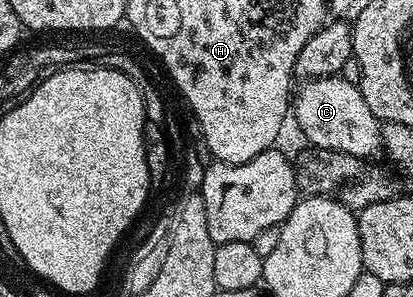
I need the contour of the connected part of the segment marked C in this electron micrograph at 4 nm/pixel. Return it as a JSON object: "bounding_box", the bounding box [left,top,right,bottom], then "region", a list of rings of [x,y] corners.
{"bounding_box":[292,74,383,158],"region":[[[340,74],[337,76],[325,76],[324,78],[320,78],[319,80],[307,80],[305,83],[301,85],[302,89],[297,89],[296,95],[292,100],[292,120],[298,123],[298,128],[303,132],[304,135],[307,136],[311,141],[309,142],[313,147],[316,148],[327,148],[328,150],[332,150],[333,152],[343,152],[344,154],[352,154],[353,156],[360,156],[363,158],[374,158],[374,155],[377,152],[380,152],[380,149],[383,147],[382,142],[382,124],[376,119],[376,117],[372,114],[372,110],[368,106],[368,102],[364,102],[364,94],[360,91],[357,84],[353,84],[352,82],[348,82],[342,77]]]}

